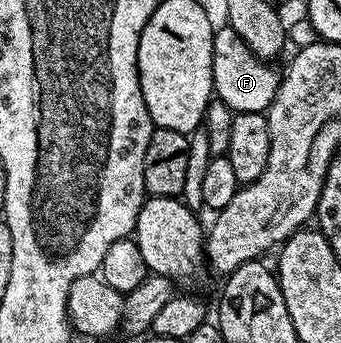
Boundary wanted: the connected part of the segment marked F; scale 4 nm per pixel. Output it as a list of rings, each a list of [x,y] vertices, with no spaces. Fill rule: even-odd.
[[[229,27],[216,28],[213,39],[213,93],[235,113],[266,114],[277,95],[281,80],[280,70],[275,70],[273,66],[274,64],[255,57],[241,35],[237,35],[237,31]]]

